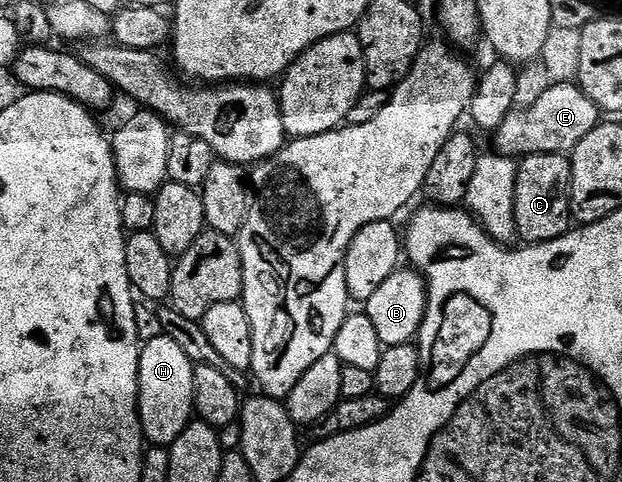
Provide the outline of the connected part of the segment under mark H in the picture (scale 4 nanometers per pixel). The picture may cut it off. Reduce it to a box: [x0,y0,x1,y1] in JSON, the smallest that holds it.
[139,336,195,447]

